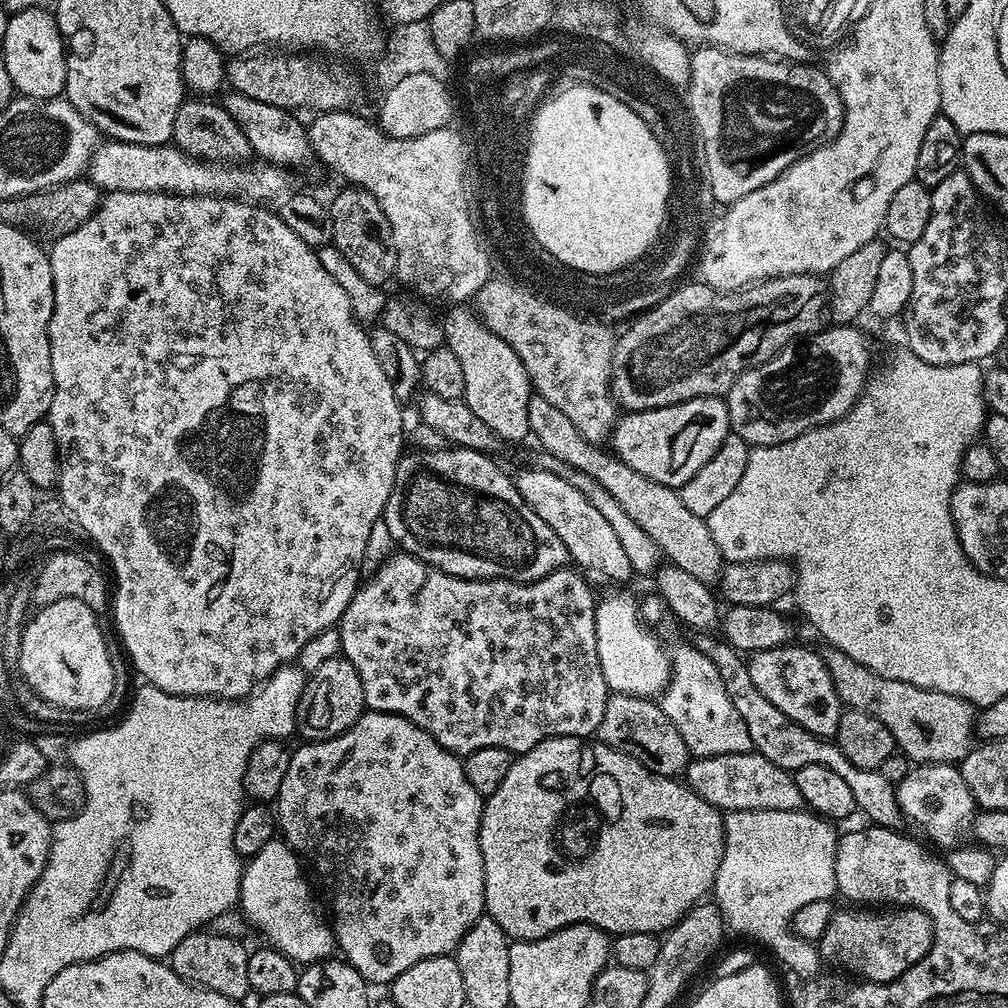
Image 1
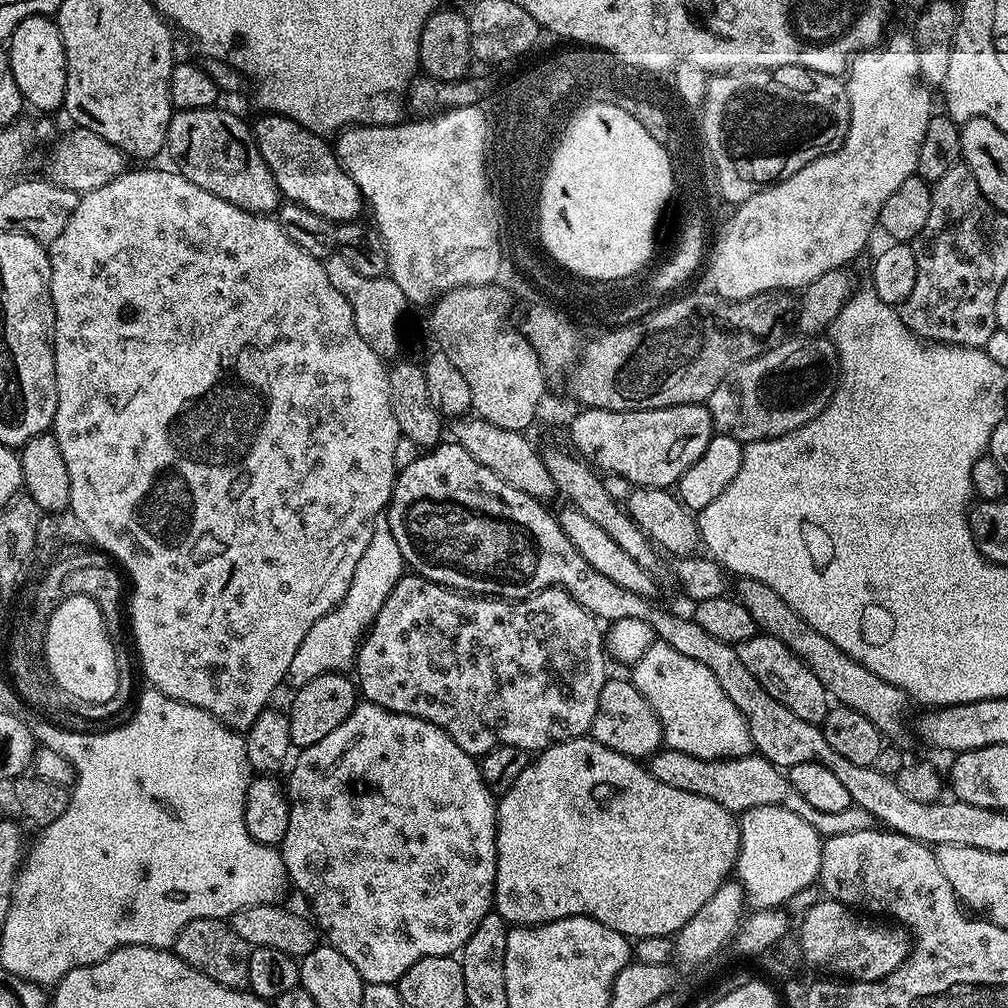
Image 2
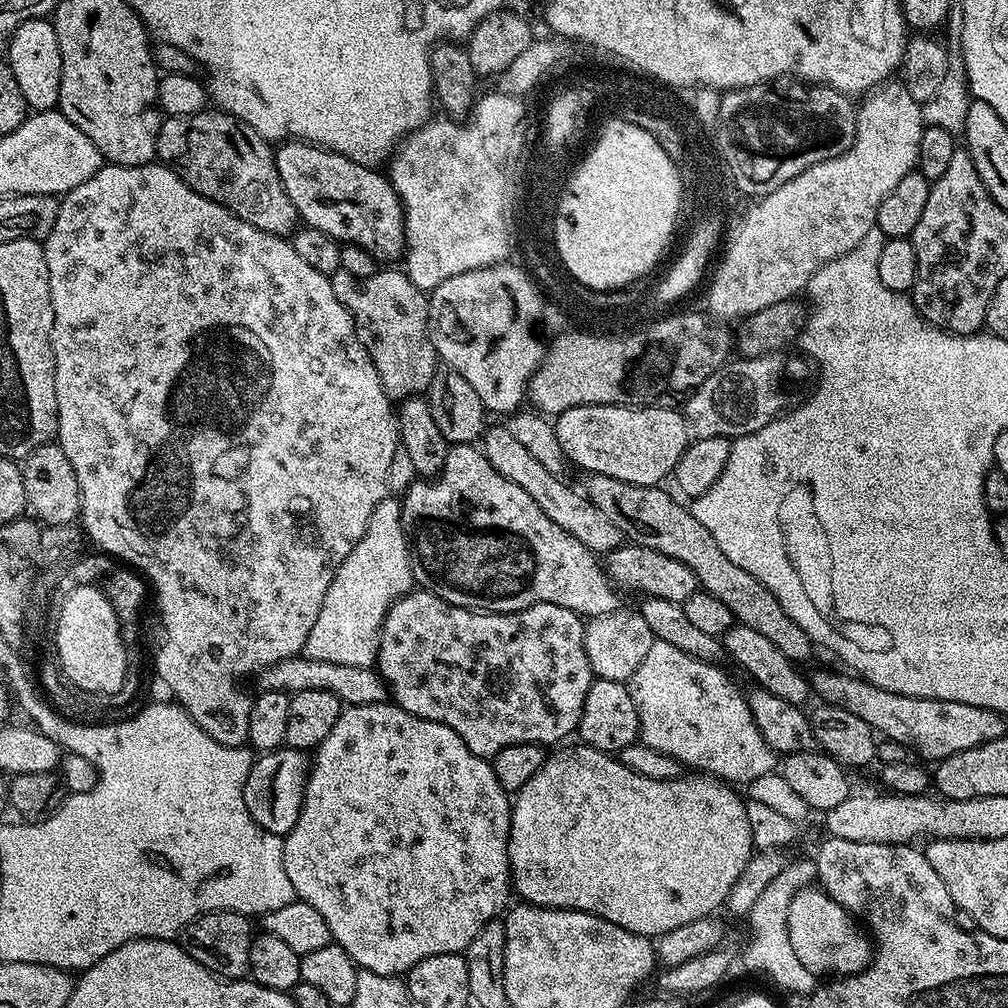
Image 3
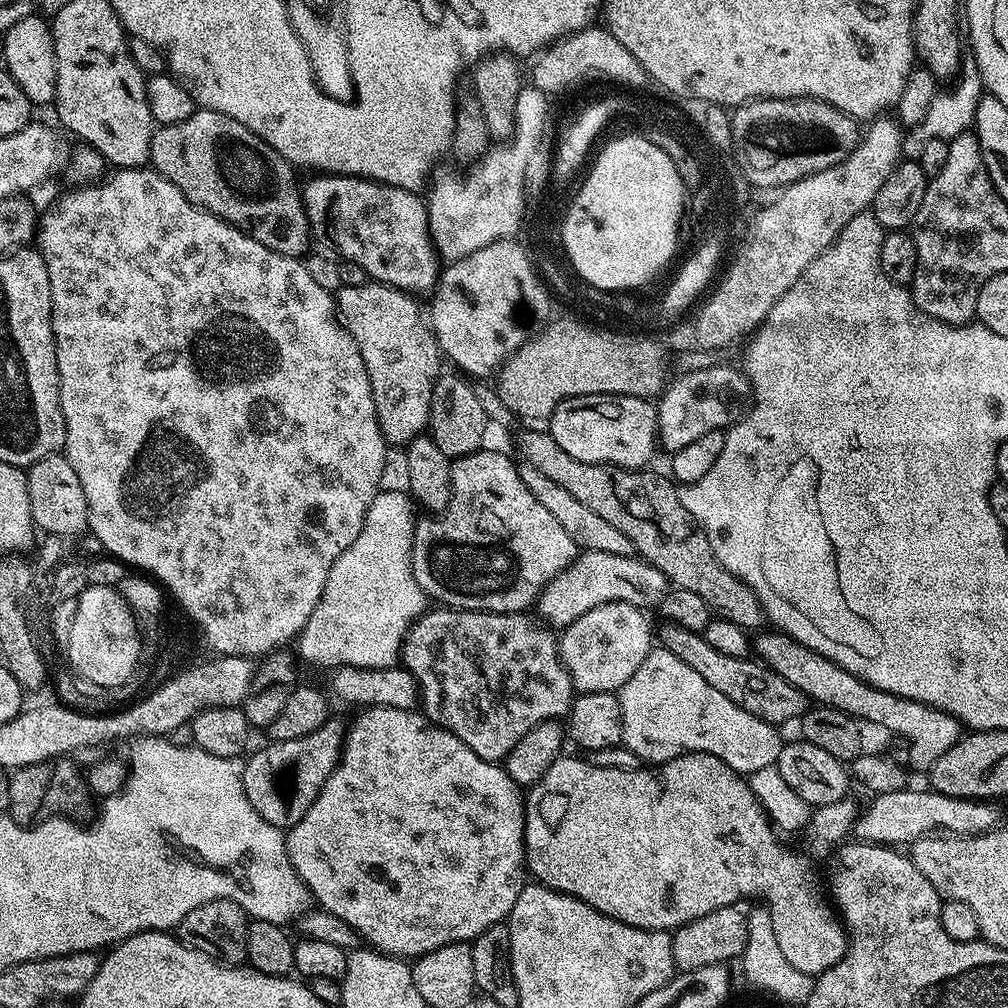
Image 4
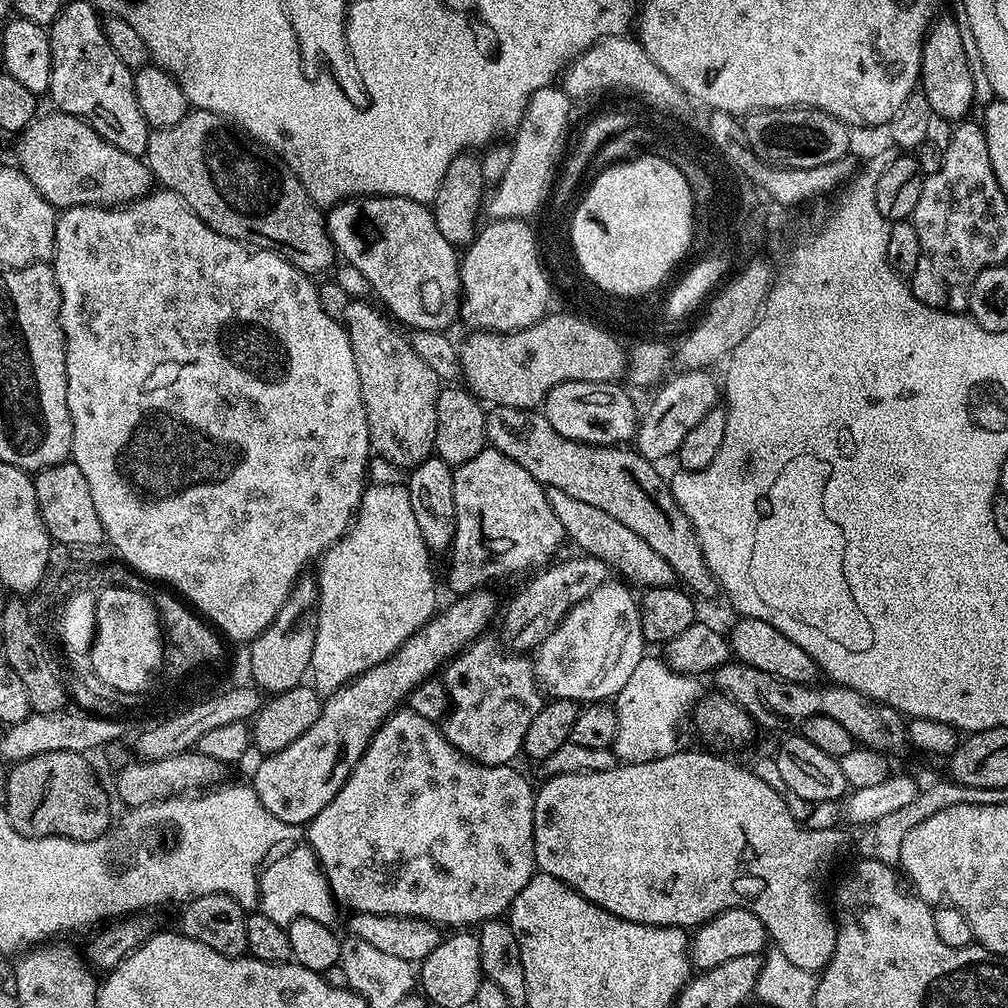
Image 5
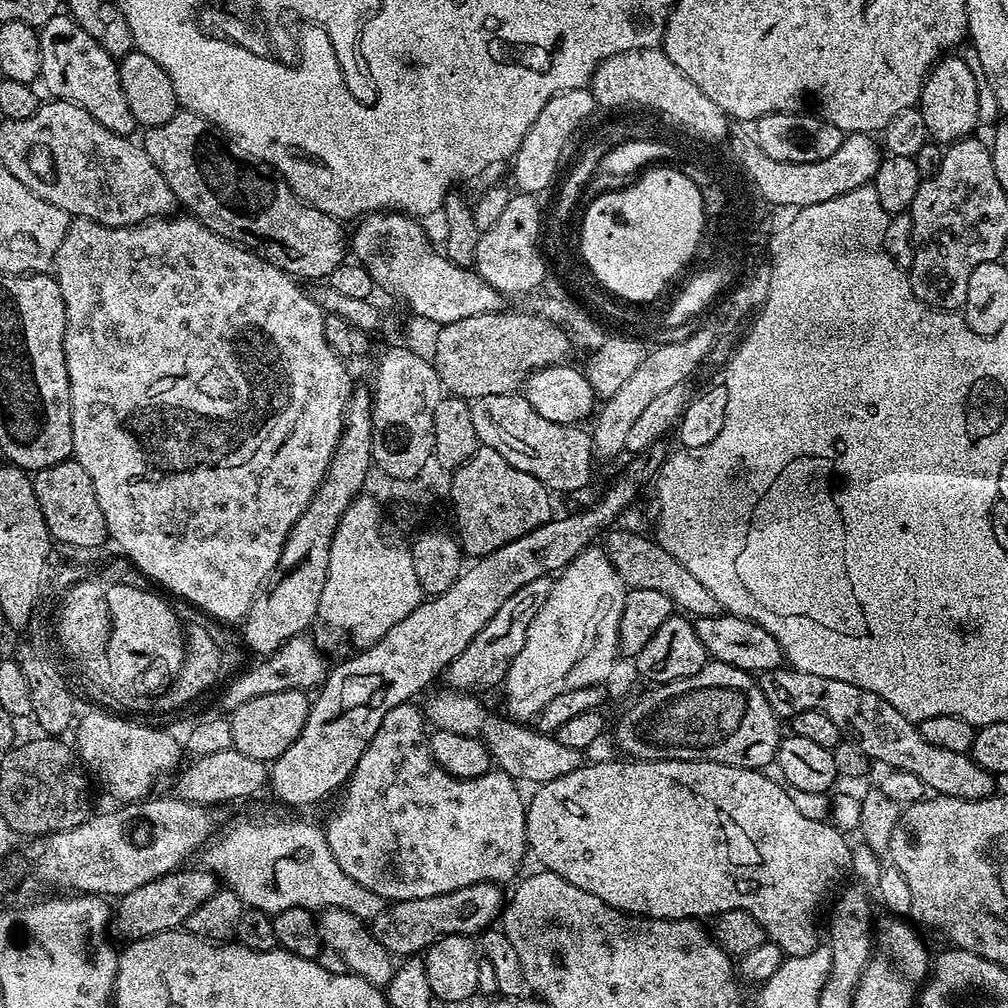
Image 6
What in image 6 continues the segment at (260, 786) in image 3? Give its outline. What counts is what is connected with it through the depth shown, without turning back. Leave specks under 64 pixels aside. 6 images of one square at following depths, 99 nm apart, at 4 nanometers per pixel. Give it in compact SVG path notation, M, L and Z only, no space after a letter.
M657 442L648 447L646 454L633 455L632 461L625 466L624 473L613 482L612 488L601 494L600 501L593 508L586 509L581 516L550 519L542 526L530 530L530 534L522 534L522 538L506 542L506 546L494 550L489 556L479 557L469 568L467 565L461 571L454 586L450 586L442 594L425 599L412 613L406 615L402 622L392 626L380 641L357 651L357 656L342 661L337 668L333 667L315 693L316 700L314 696L311 701L308 721L306 726L302 726L302 734L298 734L295 742L278 759L271 761L270 792L272 788L273 794L292 808L304 808L307 804L316 804L319 800L326 799L335 788L343 789L347 785L348 777L358 766L366 746L370 746L374 734L378 734L378 726L382 726L390 710L394 710L394 706L415 701L415 696L419 697L439 672L441 675L450 666L450 662L458 658L458 654L467 650L470 642L474 642L478 630L482 630L482 626L486 626L486 622L490 622L490 618L498 614L498 606L502 606L502 602L506 602L510 594L522 590L522 586L528 585L529 582L534 582L534 578L555 577L583 548L589 547L595 541L592 539L600 531L603 533L611 529L615 525L612 523L635 502L640 487L648 479L649 483L664 467L664 457L669 451L669 445Z

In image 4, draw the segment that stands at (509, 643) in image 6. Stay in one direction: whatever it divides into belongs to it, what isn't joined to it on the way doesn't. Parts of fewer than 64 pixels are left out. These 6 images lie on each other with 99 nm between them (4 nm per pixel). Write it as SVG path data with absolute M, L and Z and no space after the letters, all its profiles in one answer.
M602 550L581 551L575 562L551 580L540 592L534 612L547 627L553 630L569 628L582 614L610 602L626 602L644 610L659 605L670 585L667 577L652 564L638 556L602 554Z

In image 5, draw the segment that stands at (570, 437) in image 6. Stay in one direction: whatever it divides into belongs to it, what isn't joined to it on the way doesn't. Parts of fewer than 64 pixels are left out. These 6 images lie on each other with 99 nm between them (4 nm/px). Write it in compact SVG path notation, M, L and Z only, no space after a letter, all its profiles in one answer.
M496 406L491 411L484 417L484 435L491 447L530 470L532 477L545 489L563 490L570 498L579 498L618 518L622 526L643 538L650 550L662 554L676 571L677 581L697 597L717 595L716 577L706 566L694 526L672 497L669 481L660 477L656 469L659 467L653 461L639 451L632 449L631 452L628 446L583 444L562 438L540 410Z

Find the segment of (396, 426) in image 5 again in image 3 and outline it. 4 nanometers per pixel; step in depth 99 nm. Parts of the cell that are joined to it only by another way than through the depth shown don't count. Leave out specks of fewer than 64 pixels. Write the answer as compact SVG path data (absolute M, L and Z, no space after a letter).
M392 266L385 267L370 274L370 278L354 278L354 274L337 271L330 276L334 286L334 294L338 294L338 302L346 306L352 313L352 321L356 324L356 335L361 344L368 350L368 356L378 370L378 378L382 378L382 386L388 399L403 402L409 396L427 393L434 374L438 371L438 357L432 340L428 336L428 298L429 293L420 289L411 281L404 270L395 272Z

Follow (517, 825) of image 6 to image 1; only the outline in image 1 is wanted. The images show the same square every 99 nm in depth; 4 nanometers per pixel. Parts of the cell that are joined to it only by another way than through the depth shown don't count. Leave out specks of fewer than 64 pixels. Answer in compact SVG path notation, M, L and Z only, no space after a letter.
M365 711L364 715L358 718L358 722L354 722L354 726L350 726L350 730L346 730L340 736L335 736L329 740L313 740L304 742L299 745L300 749L295 749L290 758L290 766L286 770L286 778L282 778L282 790L276 796L274 801L274 815L278 825L278 832L281 837L288 843L297 854L302 853L303 859L324 879L324 884L328 887L328 892L332 895L332 912L330 908L330 923L334 929L336 938L336 947L342 953L343 959L347 960L350 966L354 966L354 970L358 970L358 974L362 974L362 978L367 980L369 985L384 984L391 985L393 980L398 978L398 974L402 974L402 970L410 970L410 966L414 966L414 962L422 962L426 958L434 958L435 956L446 956L455 953L456 948L462 942L462 938L472 929L474 922L478 922L480 917L485 915L484 895L486 894L486 878L484 877L484 863L482 862L482 846L480 845L480 823L482 822L482 814L484 813L485 797L478 794L478 790L474 790L474 786L470 786L470 778L466 778L464 773L464 761L459 755L450 750L446 750L436 741L430 734L426 734L426 730L422 730L418 726L414 726L414 722L410 722L401 716L394 714L386 714L385 712Z

